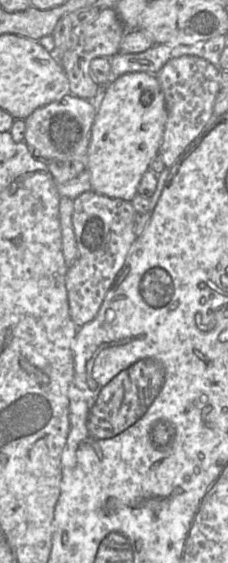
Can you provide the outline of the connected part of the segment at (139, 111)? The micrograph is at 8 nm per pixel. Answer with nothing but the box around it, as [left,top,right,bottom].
[86,73,165,202]

